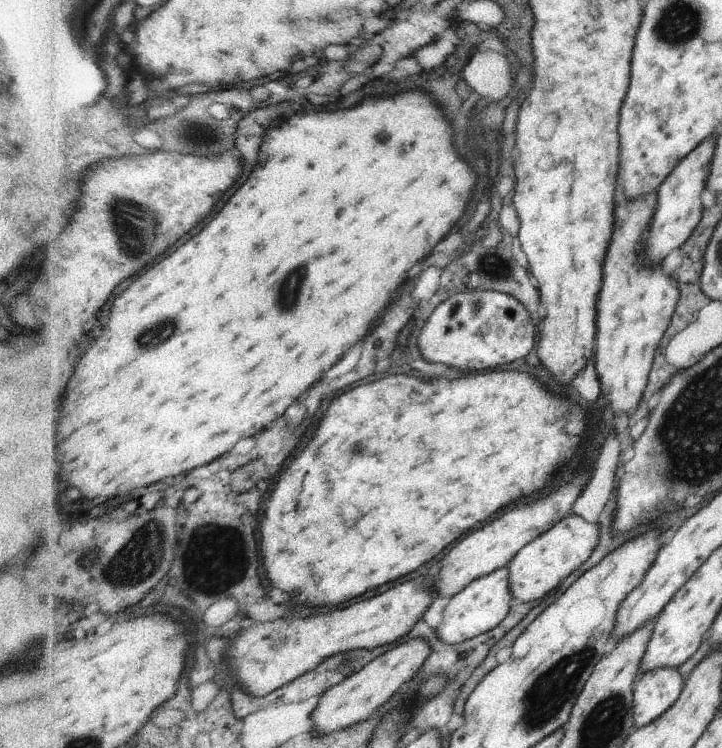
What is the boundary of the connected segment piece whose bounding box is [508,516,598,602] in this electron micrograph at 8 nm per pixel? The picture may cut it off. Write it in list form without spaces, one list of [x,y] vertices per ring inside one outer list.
[[[566,516],[552,529],[535,538],[508,564],[510,575],[513,576],[515,602],[538,600],[560,585],[571,572],[588,560],[596,546],[596,540],[598,540],[598,526],[582,520],[580,516]]]

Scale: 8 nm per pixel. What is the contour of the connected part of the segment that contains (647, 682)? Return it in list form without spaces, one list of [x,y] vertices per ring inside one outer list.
[[[673,667],[640,674],[631,687],[633,726],[640,729],[657,721],[677,702],[682,686],[684,680]]]

